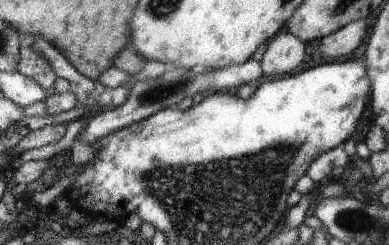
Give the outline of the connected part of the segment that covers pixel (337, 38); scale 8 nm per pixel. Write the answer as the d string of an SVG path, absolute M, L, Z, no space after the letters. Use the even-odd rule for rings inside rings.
M354 20L347 23L340 30L328 34L318 41L322 55L336 59L336 57L346 57L346 55L356 52L356 49L364 42L367 29L368 25L365 20Z

